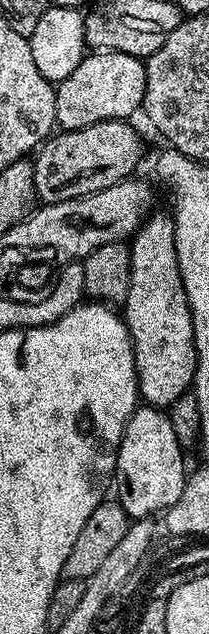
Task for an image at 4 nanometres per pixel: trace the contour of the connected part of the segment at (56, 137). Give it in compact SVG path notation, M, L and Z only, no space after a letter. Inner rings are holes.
M129 120L101 121L88 127L58 131L42 142L34 162L34 191L39 202L55 205L87 197L127 180L142 157L142 141Z

